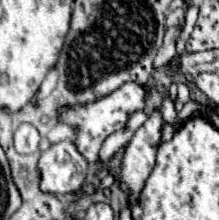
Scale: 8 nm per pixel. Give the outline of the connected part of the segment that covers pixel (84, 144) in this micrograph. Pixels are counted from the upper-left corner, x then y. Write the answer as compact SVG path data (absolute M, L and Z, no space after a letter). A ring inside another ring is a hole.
M127 82L123 84L121 88L117 88L115 92L111 92L109 96L105 98L99 98L97 102L93 104L85 104L85 106L69 106L69 108L63 108L61 110L61 120L69 126L73 126L77 130L77 148L79 152L89 160L89 162L95 162L97 156L99 156L99 148L103 144L103 140L117 132L117 130L123 130L125 124L127 124L127 118L137 112L137 110L143 110L145 108L145 92L139 84L135 82Z

